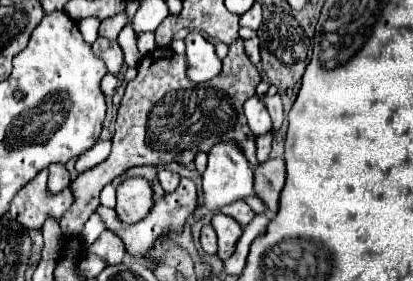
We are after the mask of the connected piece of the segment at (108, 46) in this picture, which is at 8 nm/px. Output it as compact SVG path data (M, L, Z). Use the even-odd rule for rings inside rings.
M98 37L96 43L92 43L92 51L96 57L100 57L106 63L108 73L118 75L122 63L124 63L124 55L122 55L122 49L118 47L116 41L108 41L104 37Z

